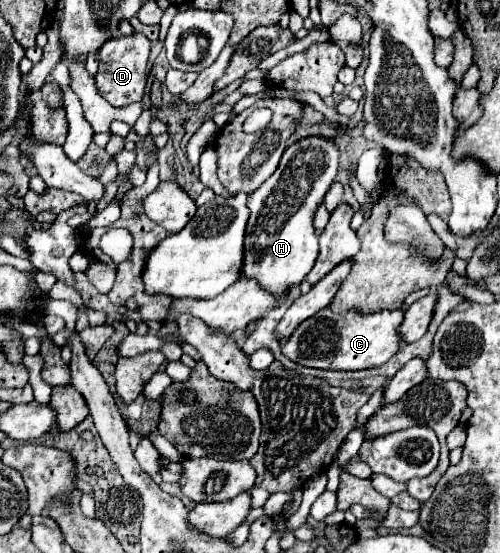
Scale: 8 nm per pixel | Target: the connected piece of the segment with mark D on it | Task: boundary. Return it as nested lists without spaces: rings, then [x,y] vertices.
[[[134,33],[130,37],[114,37],[100,49],[98,53],[98,71],[94,75],[98,93],[112,105],[112,107],[126,107],[142,99],[146,85],[148,85],[148,55],[150,55],[150,41],[142,33]]]

